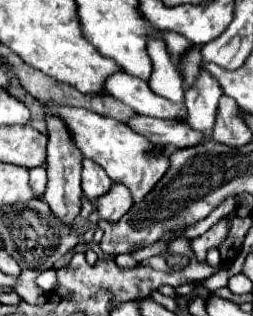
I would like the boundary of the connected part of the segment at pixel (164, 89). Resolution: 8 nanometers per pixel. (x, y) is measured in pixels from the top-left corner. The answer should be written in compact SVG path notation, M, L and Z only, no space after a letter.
M149 37L147 43L149 59L153 63L153 71L149 77L149 87L153 93L173 101L173 103L183 103L185 101L185 85L183 85L183 75L181 69L173 63L173 59L167 55L167 47L161 39Z

